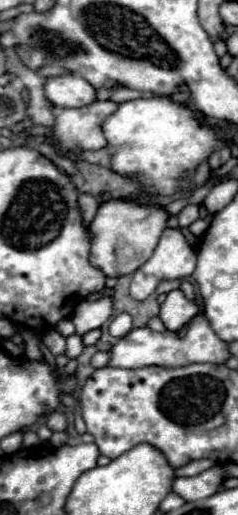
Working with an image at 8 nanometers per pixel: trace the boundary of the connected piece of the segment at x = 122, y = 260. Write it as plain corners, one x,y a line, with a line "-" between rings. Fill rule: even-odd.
112,199
102,203
92,225
92,265
100,267
106,277
134,273
154,251
162,231
168,227
170,213
160,205
142,205
136,199

